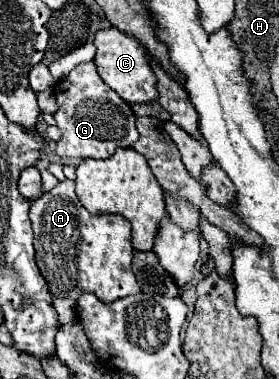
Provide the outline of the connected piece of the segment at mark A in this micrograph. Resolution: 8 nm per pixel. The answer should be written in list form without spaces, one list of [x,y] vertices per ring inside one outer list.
[[[64,180],[30,206],[36,264],[48,282],[50,294],[54,298],[76,300],[80,294],[92,292],[102,302],[138,294],[140,286],[130,266],[134,254],[130,244],[130,222],[116,214],[88,212],[80,204],[74,186],[74,180]]]

